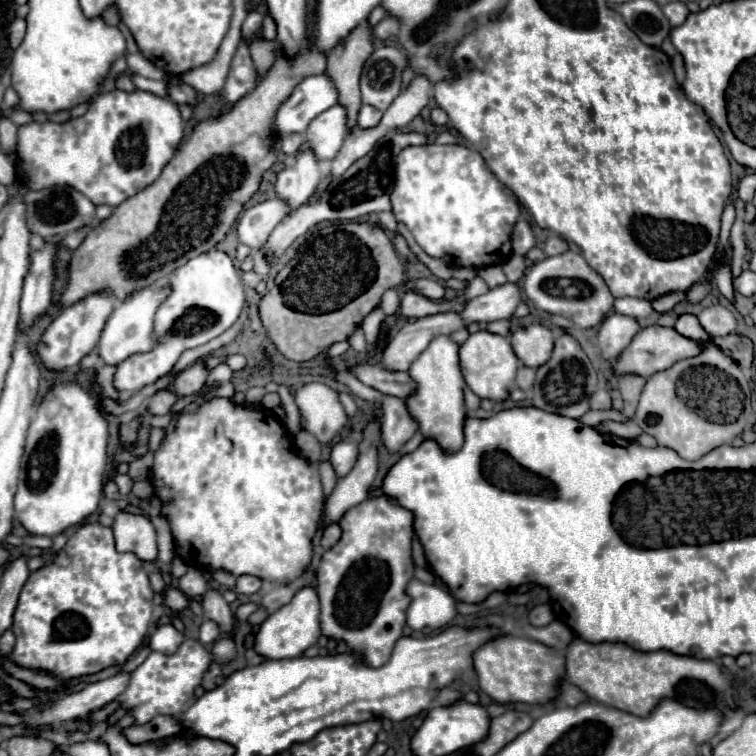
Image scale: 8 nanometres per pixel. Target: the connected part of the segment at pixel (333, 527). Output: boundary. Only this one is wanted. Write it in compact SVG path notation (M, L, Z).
M326 524L326 528L324 528L324 534L322 534L322 548L326 550L326 548L332 548L338 540L340 540L340 536L342 536L342 530L340 530L340 526L338 524Z

